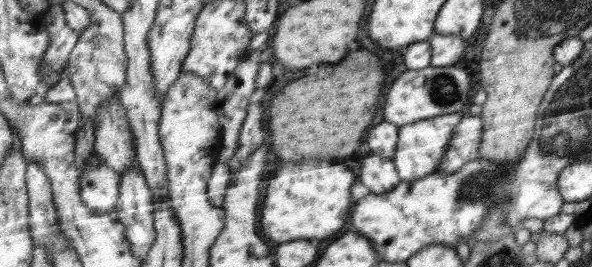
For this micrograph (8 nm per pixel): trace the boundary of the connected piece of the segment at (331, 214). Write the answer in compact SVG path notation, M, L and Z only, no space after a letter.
M322 161L290 163L282 167L268 185L260 227L268 239L286 243L294 239L326 239L342 229L348 217L350 187L356 183L356 175L342 163L326 165Z

